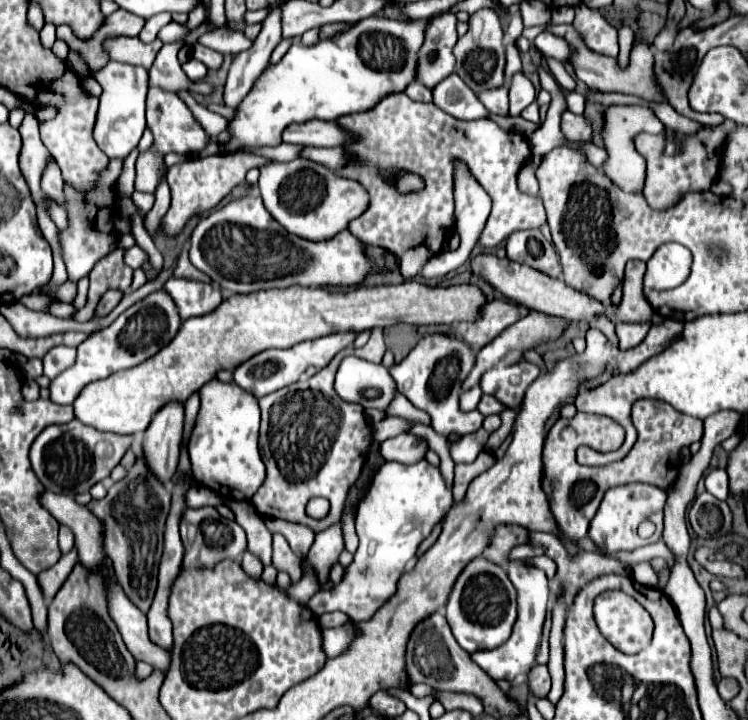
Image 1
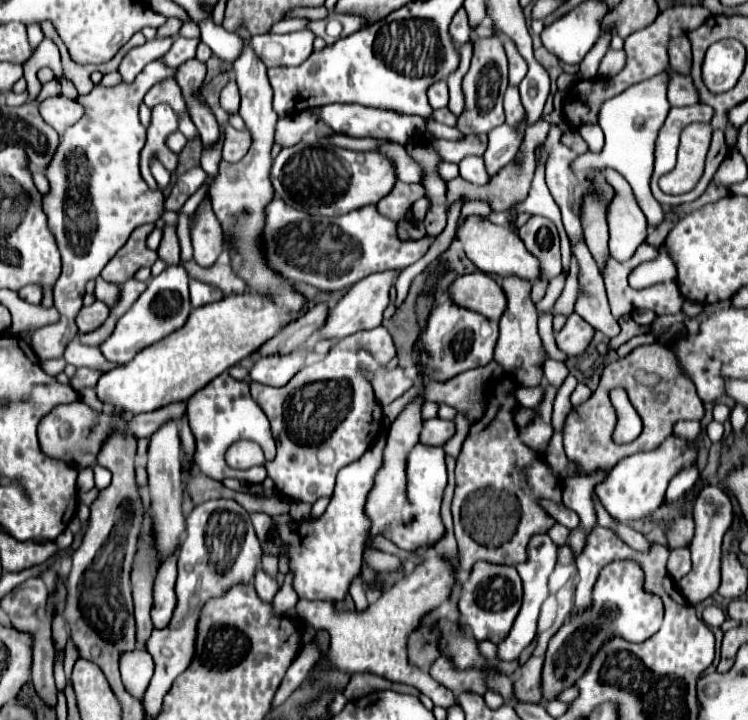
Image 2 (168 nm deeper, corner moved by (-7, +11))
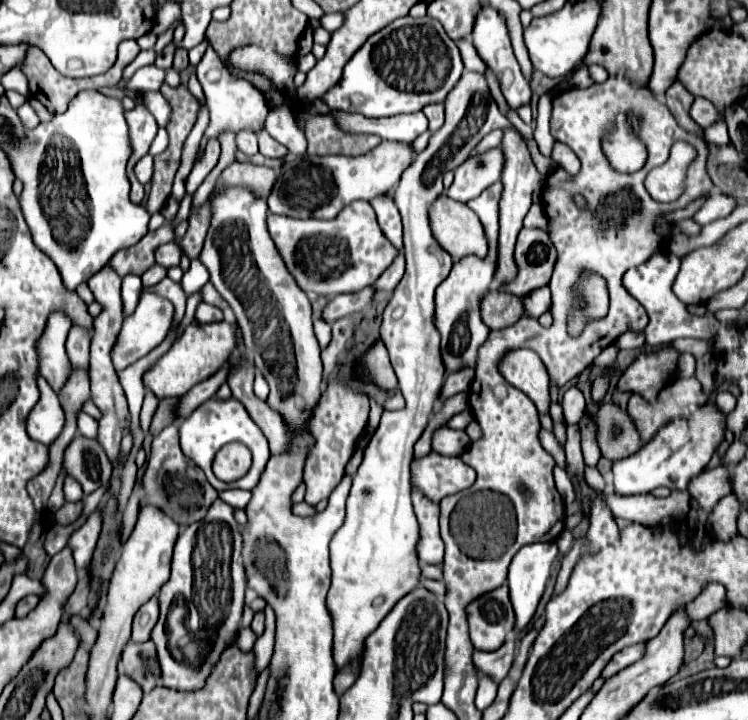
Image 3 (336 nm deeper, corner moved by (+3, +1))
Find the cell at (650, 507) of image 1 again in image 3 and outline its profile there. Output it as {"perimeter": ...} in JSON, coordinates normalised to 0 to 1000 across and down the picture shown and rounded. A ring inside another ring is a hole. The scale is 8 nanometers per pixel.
{"perimeter":[[[933,564],[928,567],[917,581],[909,581],[904,586],[890,589],[864,619],[861,625],[845,631],[845,636],[832,636],[818,644],[818,675],[826,689],[853,689],[853,686],[869,686],[872,681],[890,675],[898,681],[917,681],[922,667],[930,664],[944,644],[949,642],[955,625],[968,611],[968,578],[957,564]]]}

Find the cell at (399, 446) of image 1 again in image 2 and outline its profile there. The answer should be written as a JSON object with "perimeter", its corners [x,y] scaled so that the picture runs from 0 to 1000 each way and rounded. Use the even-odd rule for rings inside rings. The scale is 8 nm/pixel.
{"perimeter":[[[578,581],[567,586],[561,614],[575,617],[575,619],[594,619],[604,606],[610,603],[610,589],[607,583],[591,583],[591,581]]]}

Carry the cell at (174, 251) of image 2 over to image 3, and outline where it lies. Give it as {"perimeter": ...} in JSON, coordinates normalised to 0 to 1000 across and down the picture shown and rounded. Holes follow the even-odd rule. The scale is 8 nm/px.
{"perimeter":[[[206,367],[190,381],[190,394],[193,394],[193,400],[201,400],[201,397],[209,397],[211,392],[217,392],[219,386],[222,386],[222,372],[217,367]]]}

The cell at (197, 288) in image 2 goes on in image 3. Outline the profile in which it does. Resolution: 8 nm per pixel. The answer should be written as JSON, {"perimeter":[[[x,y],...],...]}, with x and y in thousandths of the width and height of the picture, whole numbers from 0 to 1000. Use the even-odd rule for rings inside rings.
{"perimeter":[[[267,419],[262,428],[262,444],[267,450],[278,450],[278,447],[291,447],[297,444],[297,431],[289,425],[281,425],[275,419]]]}

